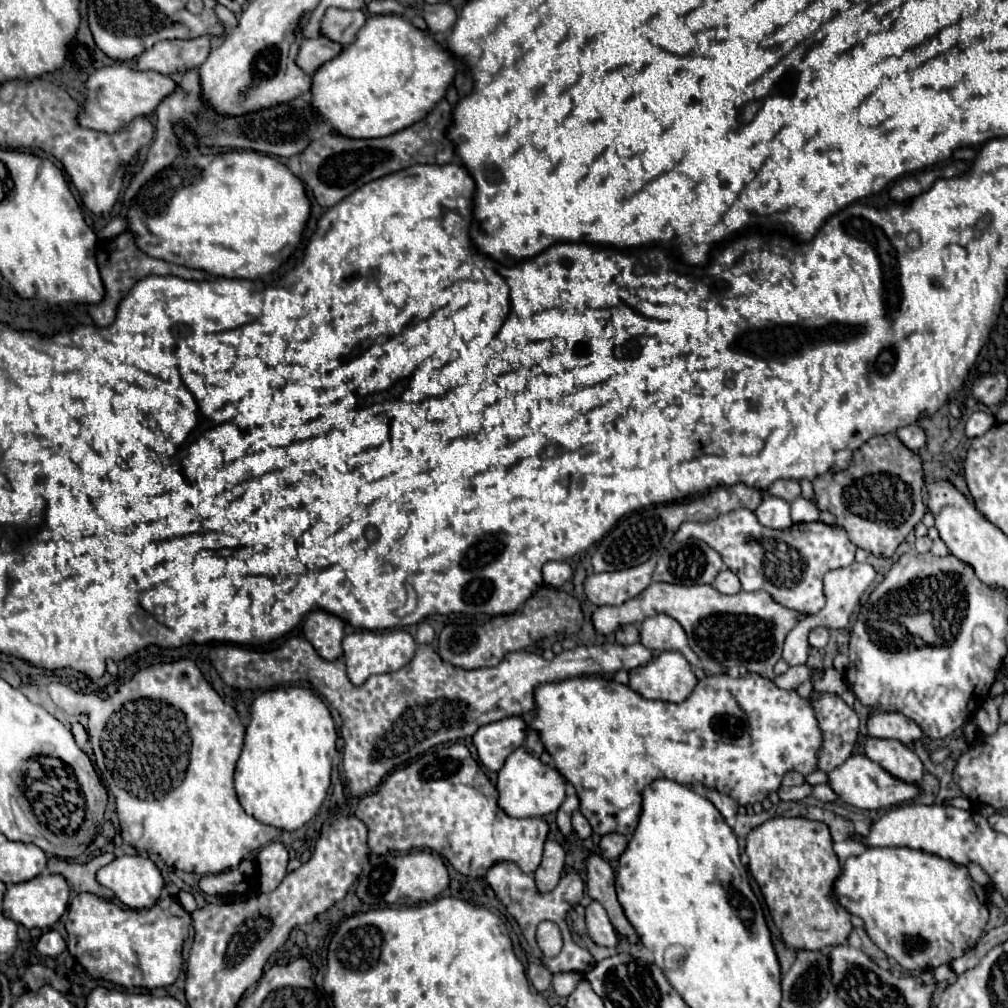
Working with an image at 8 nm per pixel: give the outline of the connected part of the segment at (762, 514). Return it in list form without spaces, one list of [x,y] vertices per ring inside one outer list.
[[[764,497],[764,501],[754,511],[758,521],[770,529],[786,529],[792,525],[790,519],[790,505],[786,501],[780,501],[780,497]]]

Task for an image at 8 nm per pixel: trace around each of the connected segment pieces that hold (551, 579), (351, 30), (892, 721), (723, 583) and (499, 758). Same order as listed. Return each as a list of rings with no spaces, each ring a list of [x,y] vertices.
[[[550,561],[542,567],[542,575],[544,575],[544,583],[550,587],[562,587],[570,577],[572,577],[572,569],[568,563],[558,563],[558,561]]]
[[[328,9],[322,19],[322,35],[336,43],[350,45],[356,41],[356,33],[364,25],[364,21],[366,15],[362,11]]]
[[[874,713],[866,721],[868,733],[872,737],[898,739],[902,743],[912,743],[922,739],[922,729],[902,713]]]
[[[724,567],[724,569],[718,573],[718,577],[716,577],[716,581],[712,583],[712,587],[714,587],[716,591],[720,591],[720,593],[726,593],[726,595],[738,593],[738,591],[742,589],[738,577],[736,577],[728,567]]]
[[[508,717],[496,723],[488,723],[474,735],[480,763],[490,771],[500,771],[506,757],[524,743],[526,723],[520,717]]]

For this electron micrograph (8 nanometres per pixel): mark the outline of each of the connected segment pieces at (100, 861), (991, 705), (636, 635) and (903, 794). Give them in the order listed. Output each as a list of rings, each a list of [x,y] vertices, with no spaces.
[[[102,853],[94,859],[90,859],[88,863],[80,865],[80,863],[68,863],[60,857],[50,857],[48,859],[48,871],[50,873],[60,873],[66,877],[66,881],[72,883],[72,887],[78,891],[78,893],[94,893],[98,897],[106,897],[106,899],[112,899],[112,891],[108,891],[106,887],[98,885],[98,881],[94,879],[94,873],[104,865],[104,863],[110,863],[114,859],[112,853]]]
[[[986,699],[978,711],[976,711],[976,723],[978,723],[978,729],[984,733],[984,735],[994,735],[998,725],[1000,725],[1000,715],[998,715],[998,705],[992,701],[992,699]]]
[[[624,625],[616,631],[616,641],[620,645],[634,645],[640,641],[640,629],[638,625]]]
[[[864,755],[848,757],[848,761],[840,767],[836,767],[834,771],[830,771],[828,777],[830,777],[828,783],[838,793],[840,801],[844,801],[848,805],[854,805],[858,809],[864,809],[864,811],[892,809],[892,807],[898,807],[898,805],[902,805],[906,801],[912,801],[914,797],[920,795],[920,785],[906,783],[906,781],[890,775],[878,763],[868,761],[868,757],[864,757]]]

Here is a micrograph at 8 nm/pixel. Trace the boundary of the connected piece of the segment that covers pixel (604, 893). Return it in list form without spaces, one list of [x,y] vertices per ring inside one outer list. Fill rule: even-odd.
[[[588,853],[588,857],[584,859],[586,865],[586,887],[588,887],[588,895],[598,901],[600,905],[604,905],[612,925],[618,929],[618,933],[626,935],[630,939],[630,943],[636,943],[636,933],[634,927],[630,925],[630,921],[624,915],[622,905],[618,903],[618,895],[616,895],[616,877],[614,871],[610,867],[610,863],[600,857],[598,853]]]

